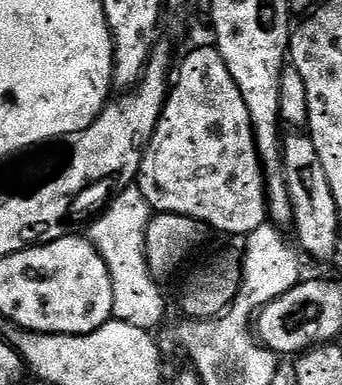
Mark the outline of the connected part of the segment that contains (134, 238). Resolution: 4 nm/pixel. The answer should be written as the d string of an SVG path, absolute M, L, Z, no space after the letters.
M133 186L115 196L111 204L91 221L86 232L110 270L114 286L113 317L147 332L156 330L164 320L164 292L160 289L163 287L161 281L152 275L146 260L146 232L153 215L142 190Z

